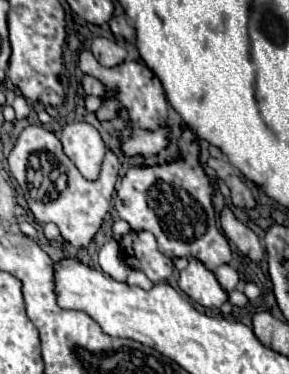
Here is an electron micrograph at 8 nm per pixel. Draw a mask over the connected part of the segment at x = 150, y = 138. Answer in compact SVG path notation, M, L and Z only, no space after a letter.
M133 127L133 135L123 141L123 153L125 155L157 155L159 149L167 147L165 129L157 131L143 131L139 127Z

